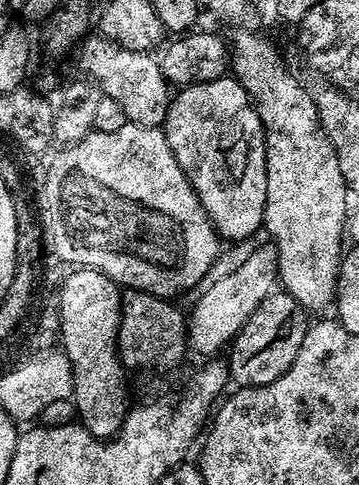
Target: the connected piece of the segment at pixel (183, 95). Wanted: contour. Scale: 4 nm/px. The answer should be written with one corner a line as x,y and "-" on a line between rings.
223,76
210,82
197,82
181,87
171,97
164,133
175,162
182,167
191,191
196,195
197,205
200,210
202,205
202,210
210,217
211,224
224,237
250,238
257,230
263,229
266,216
266,141
258,113
254,111
246,89
236,78

